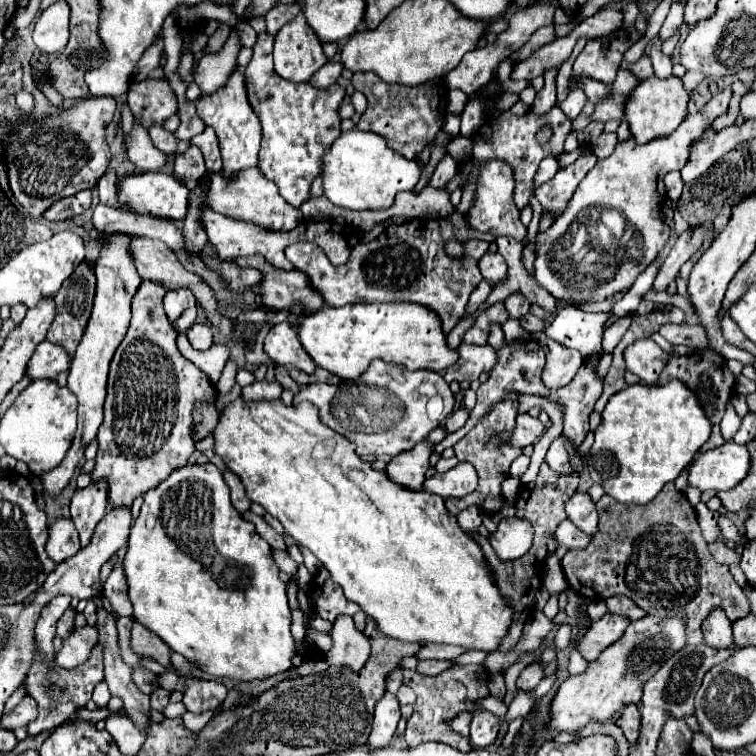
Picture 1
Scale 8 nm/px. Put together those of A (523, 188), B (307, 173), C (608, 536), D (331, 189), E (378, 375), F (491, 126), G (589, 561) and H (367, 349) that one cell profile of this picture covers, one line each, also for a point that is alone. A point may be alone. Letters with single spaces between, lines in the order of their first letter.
A F
B
C G
D
E
H

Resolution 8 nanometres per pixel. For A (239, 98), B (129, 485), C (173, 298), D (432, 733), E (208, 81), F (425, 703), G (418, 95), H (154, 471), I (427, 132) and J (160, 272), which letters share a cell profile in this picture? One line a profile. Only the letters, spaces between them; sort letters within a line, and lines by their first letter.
A
B H
C
D F
E
G I
J

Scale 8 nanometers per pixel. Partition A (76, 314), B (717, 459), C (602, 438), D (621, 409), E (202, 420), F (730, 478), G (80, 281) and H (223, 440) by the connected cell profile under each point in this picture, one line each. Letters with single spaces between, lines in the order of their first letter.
A G
B F
C D
E
H

